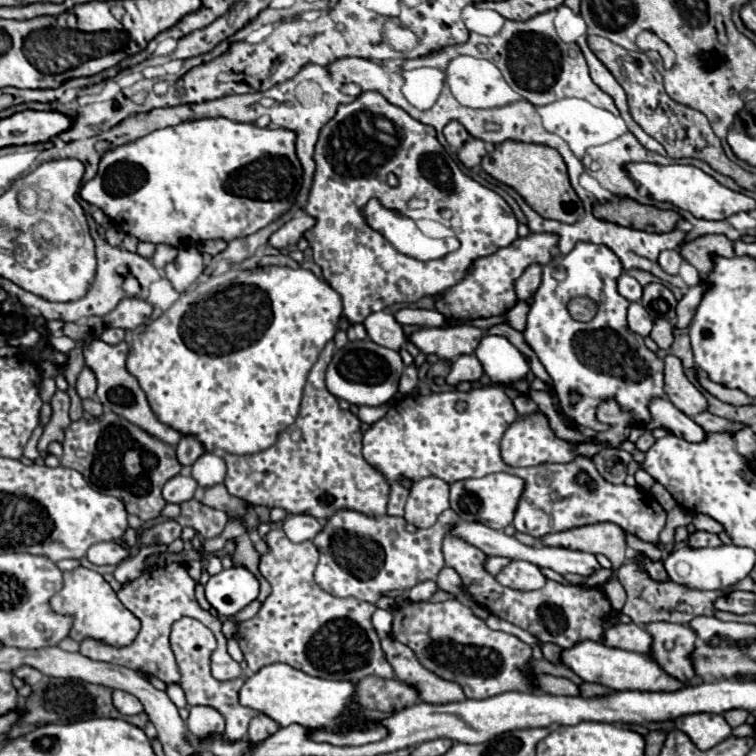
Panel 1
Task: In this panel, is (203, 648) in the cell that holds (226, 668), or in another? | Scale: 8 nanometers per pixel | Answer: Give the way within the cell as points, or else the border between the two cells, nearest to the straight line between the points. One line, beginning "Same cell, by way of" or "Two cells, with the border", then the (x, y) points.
Two cells, with the border (199, 621), (214, 633), (214, 638), (216, 639), (216, 647), (211, 656), (212, 676), (218, 682), (244, 677)

